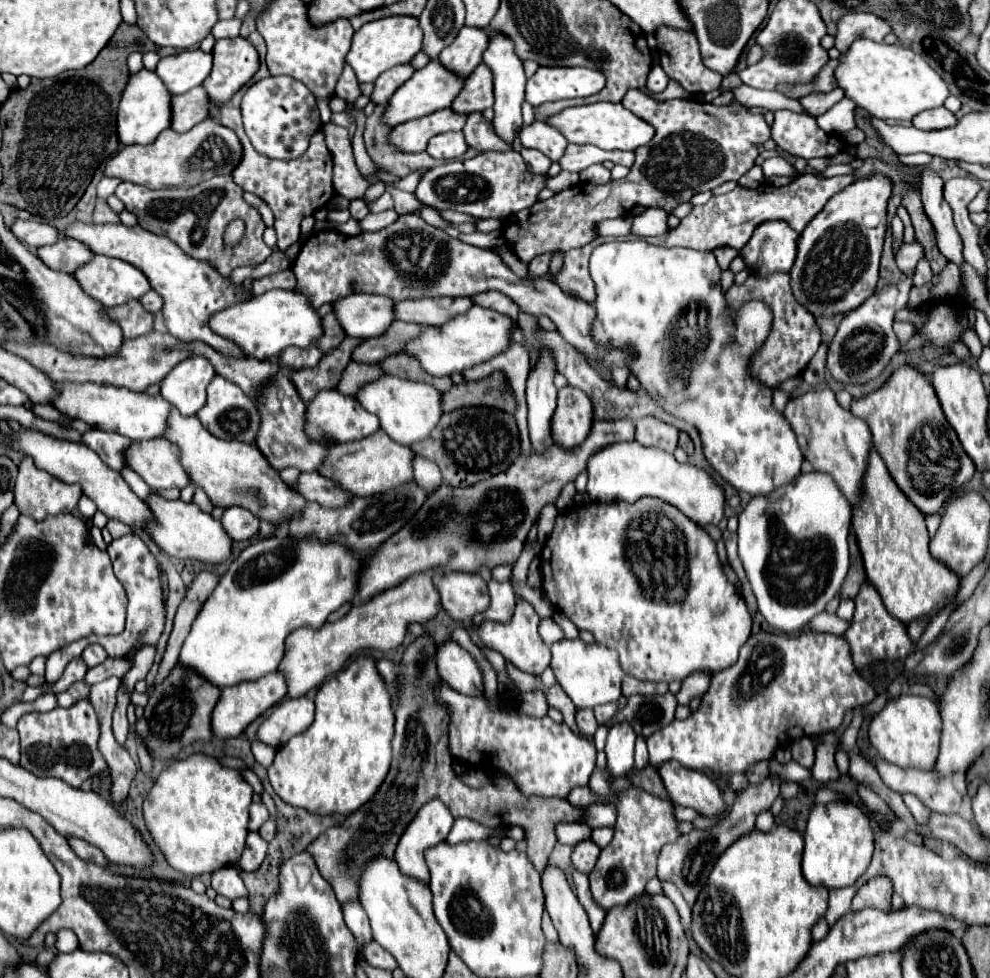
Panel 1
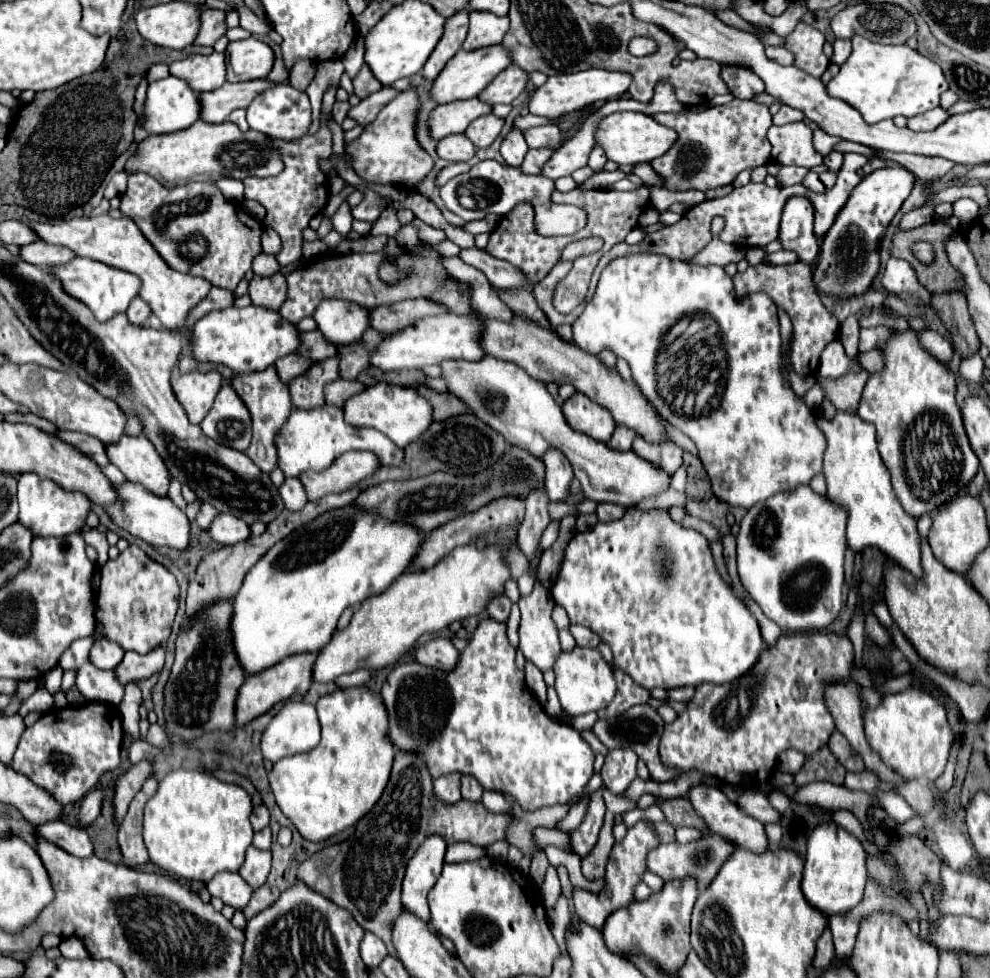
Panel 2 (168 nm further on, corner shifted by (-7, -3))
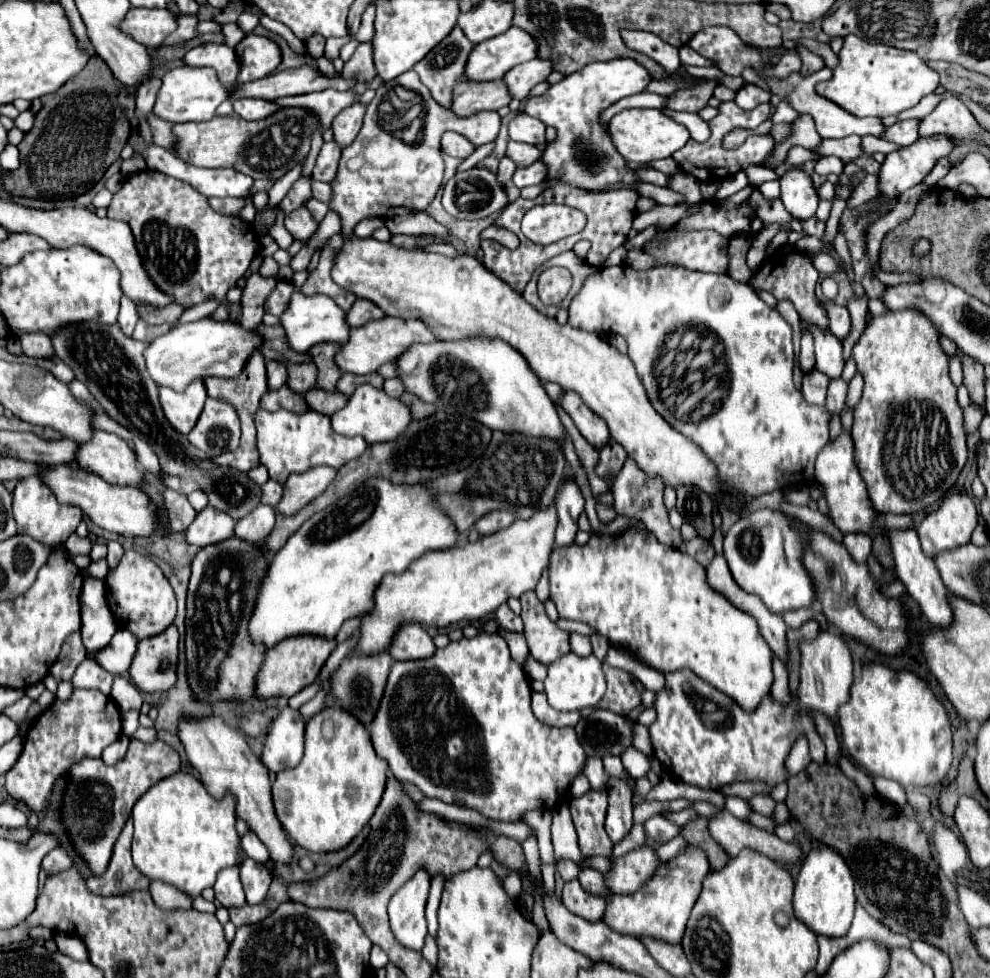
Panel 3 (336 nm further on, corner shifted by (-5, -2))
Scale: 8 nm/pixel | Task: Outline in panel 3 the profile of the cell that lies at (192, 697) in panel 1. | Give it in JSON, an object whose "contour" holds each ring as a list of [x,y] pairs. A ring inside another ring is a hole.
{"contour":[[[238,537],[206,545],[196,553],[186,603],[186,659],[188,681],[198,699],[222,701],[250,699],[254,695],[256,671],[262,665],[266,647],[250,639],[248,623],[268,565],[270,557],[258,543]]]}

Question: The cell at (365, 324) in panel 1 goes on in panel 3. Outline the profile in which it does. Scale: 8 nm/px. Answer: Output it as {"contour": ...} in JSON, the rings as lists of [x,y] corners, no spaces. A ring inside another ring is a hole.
{"contour":[[[306,271],[302,273],[294,273],[292,277],[292,285],[294,285],[294,293],[290,297],[290,303],[286,307],[286,311],[280,315],[280,323],[284,327],[284,337],[286,337],[286,343],[288,347],[292,347],[294,351],[298,353],[306,353],[312,345],[316,343],[346,343],[348,339],[348,323],[346,323],[346,313],[326,295],[312,295],[312,297],[306,297],[300,293],[300,287],[302,283],[308,279]]]}

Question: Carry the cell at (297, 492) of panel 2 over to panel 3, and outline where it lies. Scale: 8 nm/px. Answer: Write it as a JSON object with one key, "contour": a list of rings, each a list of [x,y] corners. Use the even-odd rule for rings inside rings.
{"contour":[[[266,481],[266,483],[262,485],[260,503],[274,507],[280,499],[282,499],[282,485],[280,485],[280,483],[274,483],[274,481]]]}

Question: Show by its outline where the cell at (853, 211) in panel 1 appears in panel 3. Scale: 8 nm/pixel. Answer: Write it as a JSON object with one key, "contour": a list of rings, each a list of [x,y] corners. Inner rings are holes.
{"contour":[[[936,135],[936,137],[918,137],[912,145],[900,147],[898,151],[892,151],[886,155],[886,161],[882,163],[880,169],[880,189],[884,195],[890,199],[898,197],[902,191],[922,183],[922,179],[932,171],[932,167],[938,163],[938,159],[948,157],[954,149],[954,143],[946,135]]]}

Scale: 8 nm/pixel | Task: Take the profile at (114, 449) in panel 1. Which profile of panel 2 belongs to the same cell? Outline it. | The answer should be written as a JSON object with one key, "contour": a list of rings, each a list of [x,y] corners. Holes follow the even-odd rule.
{"contour":[[[60,430],[58,436],[62,440],[66,440],[68,444],[74,444],[76,448],[80,448],[84,454],[88,454],[94,462],[98,462],[100,466],[108,466],[110,460],[108,460],[108,454],[104,452],[104,446],[106,444],[100,444],[100,440],[96,440],[94,436],[84,436],[80,432],[64,432]]]}

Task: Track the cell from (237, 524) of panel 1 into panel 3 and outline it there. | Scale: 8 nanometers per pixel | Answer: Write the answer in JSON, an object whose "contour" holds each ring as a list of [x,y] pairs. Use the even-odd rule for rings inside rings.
{"contour":[[[206,507],[196,515],[196,519],[184,531],[186,543],[196,545],[196,547],[220,543],[220,541],[234,535],[234,523],[236,521],[230,515],[226,515],[224,511],[218,511],[214,507]]]}

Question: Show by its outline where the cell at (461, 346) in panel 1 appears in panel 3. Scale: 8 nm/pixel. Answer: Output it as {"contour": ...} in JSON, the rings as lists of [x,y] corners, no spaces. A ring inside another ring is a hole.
{"contour":[[[382,317],[362,327],[352,327],[350,339],[342,343],[342,347],[338,349],[338,353],[334,355],[334,363],[344,373],[368,375],[374,373],[380,365],[392,363],[398,355],[402,355],[408,349],[410,343],[430,343],[430,341],[436,341],[436,337],[432,335],[432,331],[428,331],[428,327],[422,321],[402,317]]]}

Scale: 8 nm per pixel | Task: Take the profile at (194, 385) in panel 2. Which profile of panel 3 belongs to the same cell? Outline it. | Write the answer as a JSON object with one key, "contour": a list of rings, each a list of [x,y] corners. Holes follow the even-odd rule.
{"contour":[[[196,379],[184,391],[160,387],[158,397],[168,423],[178,433],[188,435],[194,423],[198,421],[198,415],[202,413],[202,407],[206,401],[206,389],[202,385],[202,379]]]}

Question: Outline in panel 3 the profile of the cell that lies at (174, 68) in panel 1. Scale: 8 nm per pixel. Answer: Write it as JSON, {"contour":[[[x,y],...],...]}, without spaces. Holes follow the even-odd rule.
{"contour":[[[204,43],[190,49],[184,55],[184,61],[190,67],[214,67],[222,83],[236,83],[240,71],[236,51],[232,47],[218,45],[218,43]]]}

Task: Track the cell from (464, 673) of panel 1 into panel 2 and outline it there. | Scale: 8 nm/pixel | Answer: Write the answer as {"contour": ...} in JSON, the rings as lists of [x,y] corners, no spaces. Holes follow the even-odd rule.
{"contour":[[[436,638],[416,650],[416,660],[424,666],[432,668],[456,668],[456,660],[460,660],[460,652],[454,648],[450,638]]]}

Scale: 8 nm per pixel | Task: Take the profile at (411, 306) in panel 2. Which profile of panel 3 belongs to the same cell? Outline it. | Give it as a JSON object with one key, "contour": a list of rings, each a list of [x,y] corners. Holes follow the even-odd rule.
{"contour":[[[356,299],[352,309],[346,313],[346,321],[350,323],[350,327],[360,327],[362,323],[368,323],[372,319],[382,319],[382,317],[384,317],[382,309],[370,303],[368,299]]]}

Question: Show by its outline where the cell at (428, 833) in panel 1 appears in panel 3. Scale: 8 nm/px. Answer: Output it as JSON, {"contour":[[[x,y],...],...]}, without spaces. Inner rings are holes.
{"contour":[[[422,869],[410,881],[406,881],[390,899],[388,917],[394,939],[414,951],[422,951],[426,937],[424,907],[430,891],[430,877]]]}

